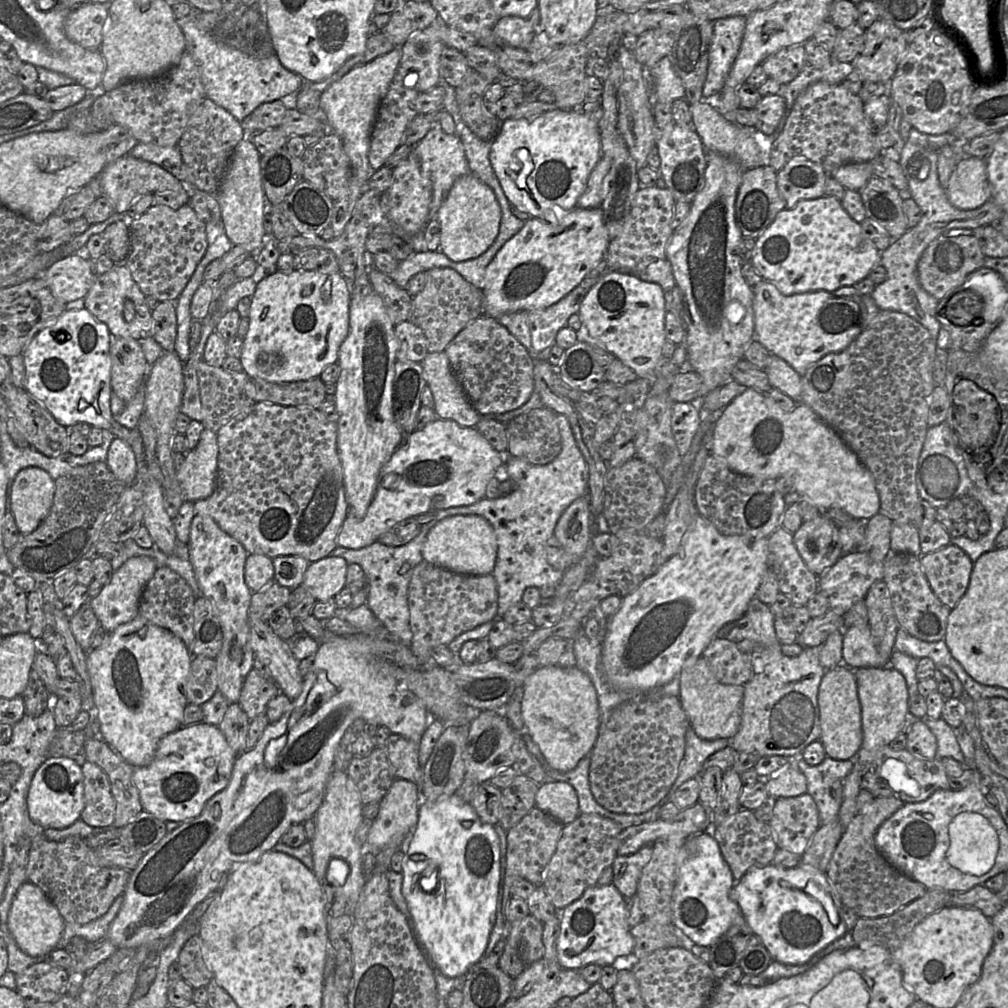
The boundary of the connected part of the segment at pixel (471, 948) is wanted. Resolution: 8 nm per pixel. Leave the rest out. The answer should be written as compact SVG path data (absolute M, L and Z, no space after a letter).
M456 794L435 802L427 802L424 798L418 809L418 822L412 835L404 840L402 851L405 853L402 863L402 894L406 900L408 909L415 927L415 939L425 952L430 964L440 970L447 977L455 978L467 974L470 969L480 961L487 947L489 937L496 922L497 901L500 881L500 839L494 825L484 823L470 804L459 798Z

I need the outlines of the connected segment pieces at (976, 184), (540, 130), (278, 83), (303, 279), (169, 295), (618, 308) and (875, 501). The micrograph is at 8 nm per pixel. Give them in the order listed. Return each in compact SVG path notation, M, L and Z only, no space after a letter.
M962 157L958 161L945 190L953 206L972 210L991 199L986 167L986 160L978 157Z
M555 109L546 113L543 113L535 118L523 118L523 119L507 119L500 126L500 130L492 141L489 160L493 167L493 170L499 180L501 188L503 189L508 201L516 206L523 212L531 214L534 218L545 220L545 215L553 213L552 208L554 206L560 206L566 212L571 211L577 206L579 197L583 194L588 178L602 157L601 152L601 136L599 130L599 121L595 120L590 115L587 115L580 109Z
M196 8L188 16L176 19L183 32L186 50L199 67L206 97L227 110L237 121L242 122L255 108L275 100L290 100L304 85L303 77L287 70L277 55L256 59L235 48L216 41L198 27Z
M277 271L261 280L252 297L249 330L244 338L240 361L251 379L272 383L305 381L319 377L328 365L337 362L341 344L349 333L351 295L340 272L322 273Z
M187 202L177 210L163 205L152 205L142 215L129 220L128 225L130 250L125 264L134 281L145 296L153 296L159 302L176 301L207 250L206 223L196 215L194 209Z
M612 271L605 274L585 296L579 311L583 324L587 327L594 343L605 347L625 365L630 367L638 378L652 378L663 361L662 350L666 339L665 290L657 283L641 280L639 277Z
M746 388L723 409L713 429L711 453L722 459L731 470L743 475L774 479L791 476L795 491L821 512L840 508L855 519L867 521L880 512L880 498L872 473L838 433L803 403L793 411L785 411L767 393Z

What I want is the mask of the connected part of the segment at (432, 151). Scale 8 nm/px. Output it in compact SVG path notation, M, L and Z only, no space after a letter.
M434 125L426 136L413 147L412 153L420 161L422 174L428 177L432 183L432 200L428 215L429 222L437 218L437 212L454 182L460 176L470 173L470 169L460 138L456 134L445 133L440 125Z

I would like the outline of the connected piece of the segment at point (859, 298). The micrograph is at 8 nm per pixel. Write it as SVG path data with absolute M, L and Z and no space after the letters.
M762 281L753 288L755 340L772 355L785 360L801 377L808 368L829 353L847 348L869 325L880 311L871 295L863 295L853 286L844 286L834 292L825 290L784 295L772 283Z

